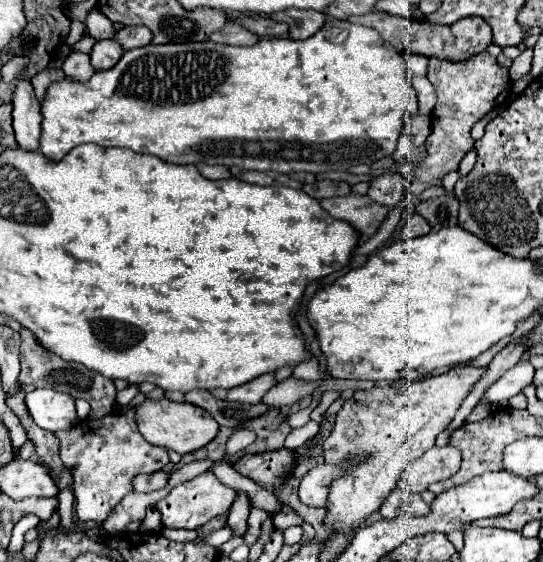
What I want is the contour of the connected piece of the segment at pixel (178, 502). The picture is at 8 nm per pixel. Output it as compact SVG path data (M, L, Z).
M204 472L204 474L200 474L192 480L176 486L166 498L162 498L156 504L156 510L160 512L162 526L194 530L194 528L206 524L208 520L212 520L214 516L220 516L220 514L228 512L234 500L236 500L236 492L232 488L224 486L212 472Z

